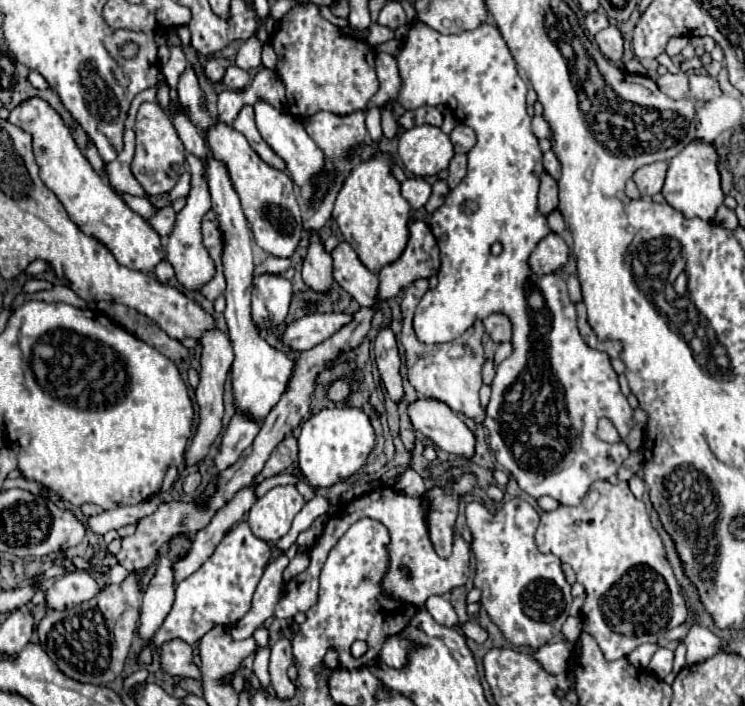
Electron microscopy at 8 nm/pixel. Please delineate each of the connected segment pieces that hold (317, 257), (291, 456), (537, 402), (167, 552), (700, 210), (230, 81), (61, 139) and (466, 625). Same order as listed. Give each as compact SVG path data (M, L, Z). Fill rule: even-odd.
M311 232L307 254L303 258L303 282L319 294L329 294L335 284L333 258L325 250L319 232Z
M285 438L271 454L271 458L267 460L263 472L255 478L255 482L261 482L269 476L275 476L275 474L281 474L285 472L289 466L293 466L298 460L298 444L295 438Z
M423 22L411 24L397 56L397 68L401 76L401 90L397 92L395 102L399 106L405 110L417 110L425 104L447 104L455 118L473 128L477 134L477 144L467 154L467 176L449 192L445 204L431 216L431 230L441 250L441 268L437 274L439 284L421 298L415 310L415 334L423 344L443 344L459 338L475 320L483 320L491 312L501 312L511 318L511 342L515 350L497 366L497 374L491 384L493 394L487 404L487 418L491 424L483 424L489 432L491 450L495 460L515 476L517 484L529 496L551 496L559 504L577 506L595 480L607 480L617 474L619 466L629 456L625 442L609 444L595 436L597 420L609 418L621 438L625 438L635 426L635 418L633 408L619 390L617 374L607 352L589 348L579 334L575 304L569 298L565 280L557 274L537 278L527 266L529 254L551 232L547 218L537 212L539 178L545 168L543 152L531 130L531 116L527 114L527 84L519 76L515 60L499 30L489 22L483 22L475 30L465 30L451 36L443 36ZM493 242L503 244L503 252L499 256L491 254Z
M173 538L169 542L169 546L163 548L161 558L157 562L157 570L155 576L149 584L149 590L143 594L143 606L141 606L141 626L139 626L139 636L143 640L149 640L159 626L163 624L165 616L171 610L173 604L173 592L175 592L175 584L173 584L173 570L171 564L175 558L183 556L189 550L191 540L189 538Z
M693 140L687 148L683 148L669 162L669 170L661 194L665 196L667 204L671 204L687 218L713 220L717 206L723 204L723 192L721 192L719 172L717 172L717 152L713 144L703 144L699 140Z
M229 66L229 68L225 70L223 82L225 82L225 86L231 88L231 90L241 90L241 88L245 88L245 86L251 82L251 78L249 78L249 74L247 74L245 70L241 70L241 68L237 68L237 66Z
M31 98L11 110L9 122L27 130L33 136L33 152L41 168L41 180L45 186L61 200L69 218L91 238L103 242L115 260L127 268L139 272L153 272L155 266L165 260L165 250L161 246L159 234L151 228L147 220L135 214L111 186L91 168L87 158L77 148L69 128L63 124L61 116L41 98Z
M467 620L467 622L463 622L459 628L461 628L461 632L463 632L467 638L475 640L477 644L483 644L483 642L489 638L489 632L487 632L479 622L475 622L475 620Z

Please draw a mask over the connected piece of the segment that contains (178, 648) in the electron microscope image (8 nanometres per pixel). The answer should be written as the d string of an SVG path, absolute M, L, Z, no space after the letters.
M173 640L173 642L163 644L159 652L159 660L167 674L201 680L201 670L199 666L193 664L193 648L185 644L183 640Z

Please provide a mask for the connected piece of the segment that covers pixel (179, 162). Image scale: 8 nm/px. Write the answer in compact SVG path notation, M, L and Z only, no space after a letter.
M143 102L135 120L137 148L133 158L133 174L149 196L169 192L185 172L185 148L179 140L167 112L157 102Z

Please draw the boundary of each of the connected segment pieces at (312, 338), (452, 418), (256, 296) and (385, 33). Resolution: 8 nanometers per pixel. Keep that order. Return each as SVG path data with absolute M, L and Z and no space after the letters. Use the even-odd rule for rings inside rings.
M331 312L331 314L309 314L301 320L289 324L283 332L283 340L293 350L311 350L317 344L325 342L329 336L333 336L339 328L343 328L347 322L351 322L353 314L347 312Z
M417 400L415 404L409 406L409 418L415 430L431 438L435 446L439 446L441 450L455 456L463 456L463 458L475 456L473 432L443 402Z
M263 274L253 278L253 320L255 324L271 332L281 326L289 314L291 304L291 282L283 280L281 276Z
M373 22L373 24L369 26L367 42L369 42L371 46L379 46L379 44L383 44L383 42L387 42L387 40L393 40L393 38L395 38L395 32L393 32L391 28L381 26L381 24L377 24L377 22Z

